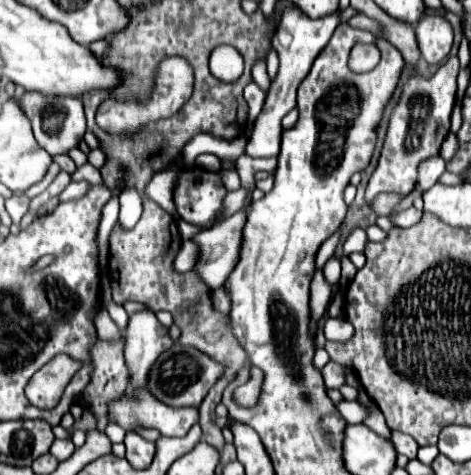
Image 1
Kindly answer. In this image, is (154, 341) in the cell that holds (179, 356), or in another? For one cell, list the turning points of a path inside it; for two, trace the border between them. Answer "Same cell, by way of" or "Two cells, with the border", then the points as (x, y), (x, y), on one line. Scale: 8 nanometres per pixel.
Two cells, with the border (147, 388), (147, 376), (152, 365), (164, 351), (173, 348), (176, 341)

